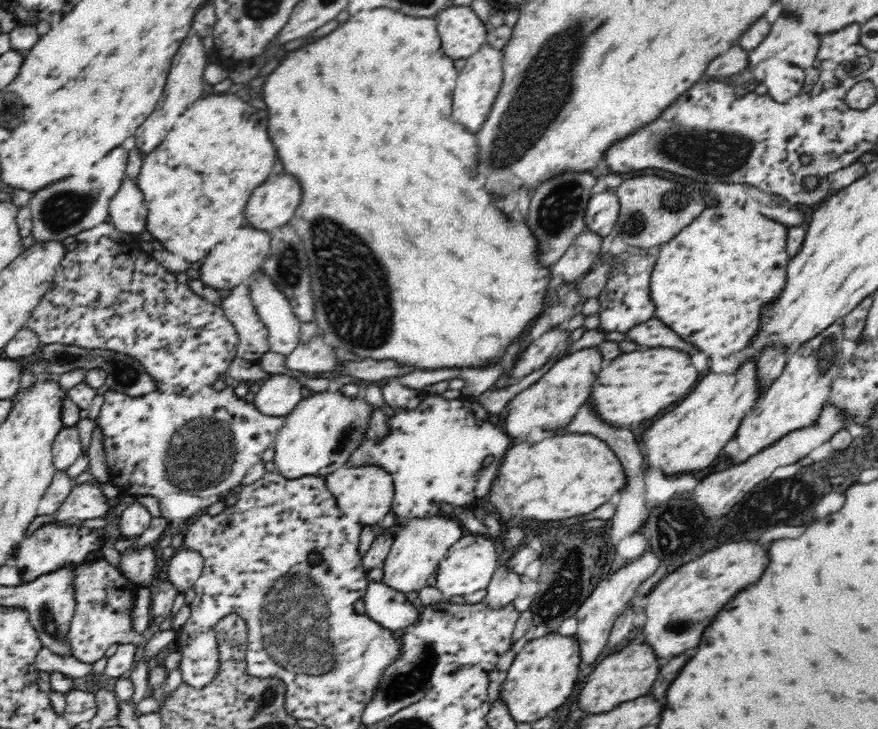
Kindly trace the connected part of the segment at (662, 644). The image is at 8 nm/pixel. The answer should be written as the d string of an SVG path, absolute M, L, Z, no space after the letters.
M752 540L730 542L718 546L696 558L694 562L683 564L675 571L664 576L647 594L647 606L640 616L638 624L645 634L656 657L668 658L682 654L700 644L704 630L714 622L716 614L746 586L758 582L770 562L768 546Z

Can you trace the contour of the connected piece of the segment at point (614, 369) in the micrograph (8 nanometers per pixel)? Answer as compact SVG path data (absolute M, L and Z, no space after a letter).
M664 347L638 348L604 366L590 390L592 398L588 400L594 403L594 409L600 412L598 415L602 420L612 426L630 428L630 424L658 416L672 404L680 402L692 390L696 380L698 370L692 366L688 354Z

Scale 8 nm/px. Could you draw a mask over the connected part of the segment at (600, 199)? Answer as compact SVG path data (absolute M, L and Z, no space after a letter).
M606 188L590 197L584 221L588 230L605 238L613 232L618 215L618 195L614 190Z

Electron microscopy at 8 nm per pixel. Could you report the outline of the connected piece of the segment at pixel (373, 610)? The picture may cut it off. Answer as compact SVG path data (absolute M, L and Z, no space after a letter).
M368 580L363 602L366 615L393 632L420 622L420 610L408 600L406 593L394 590L382 581Z

